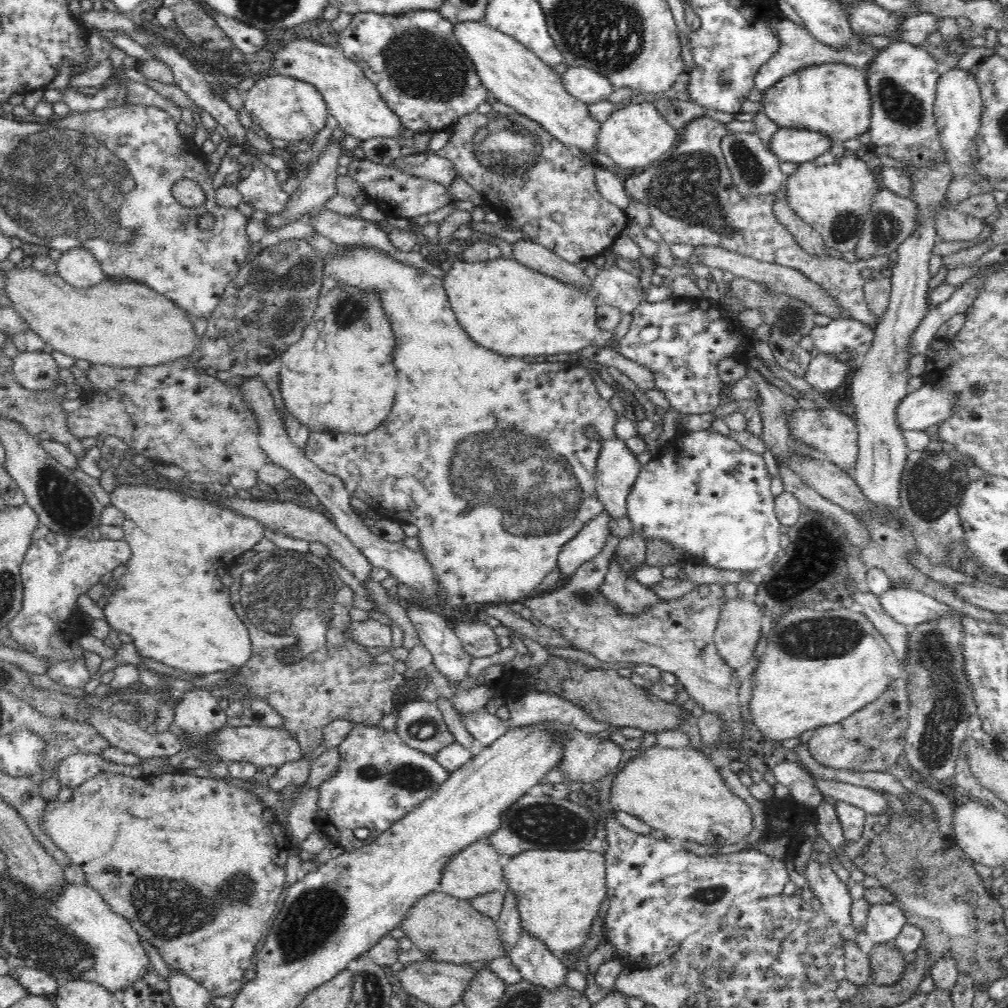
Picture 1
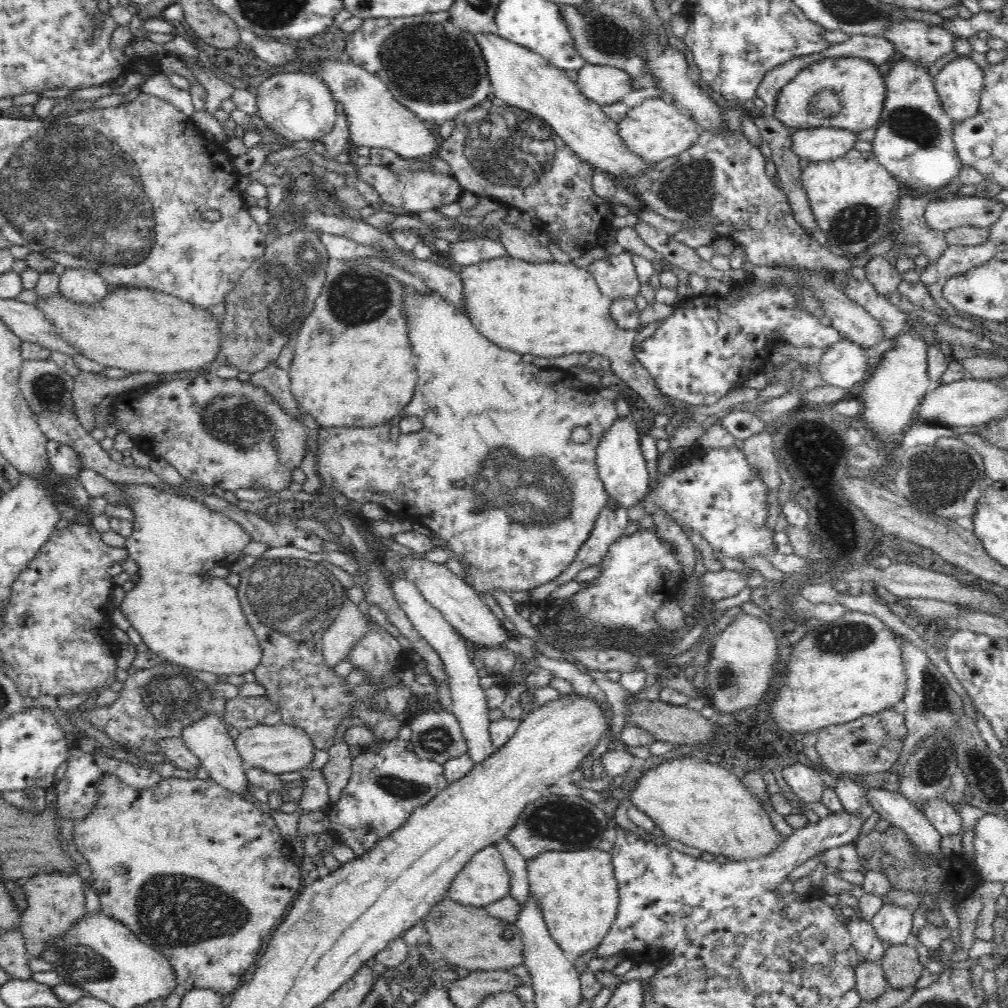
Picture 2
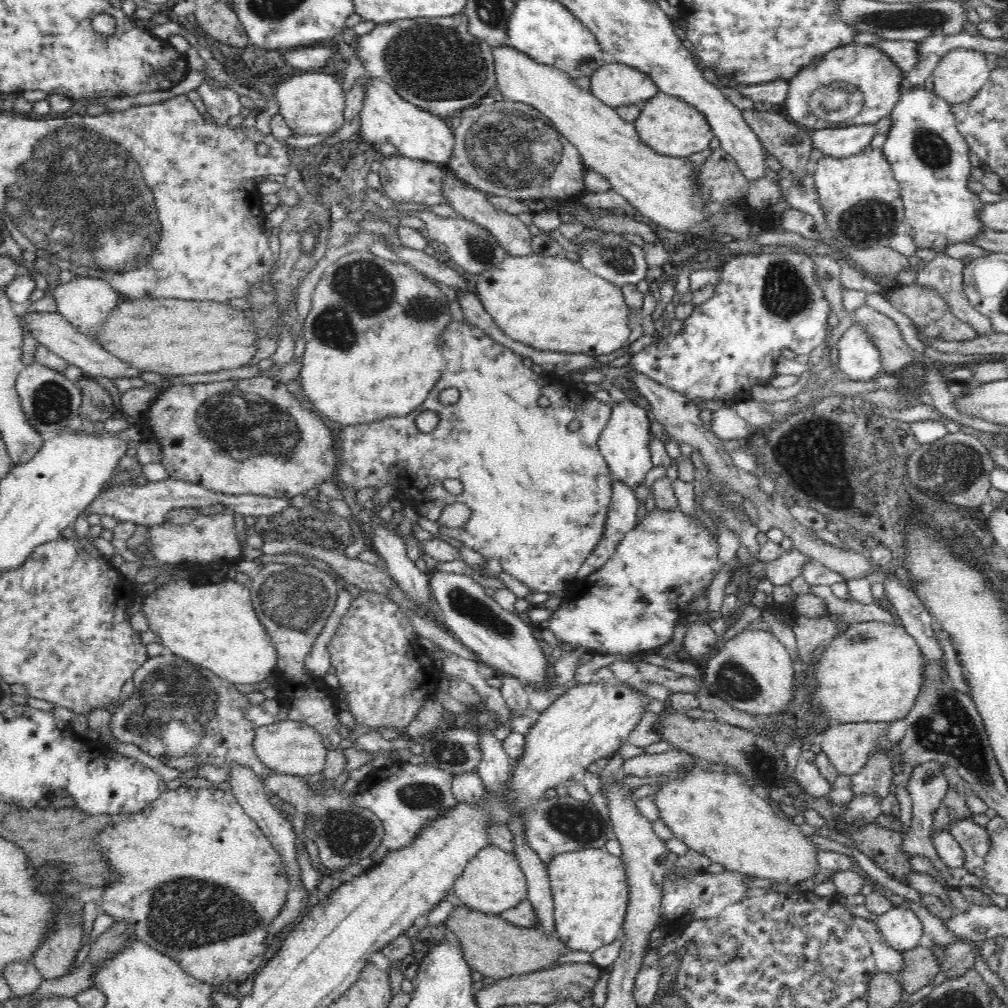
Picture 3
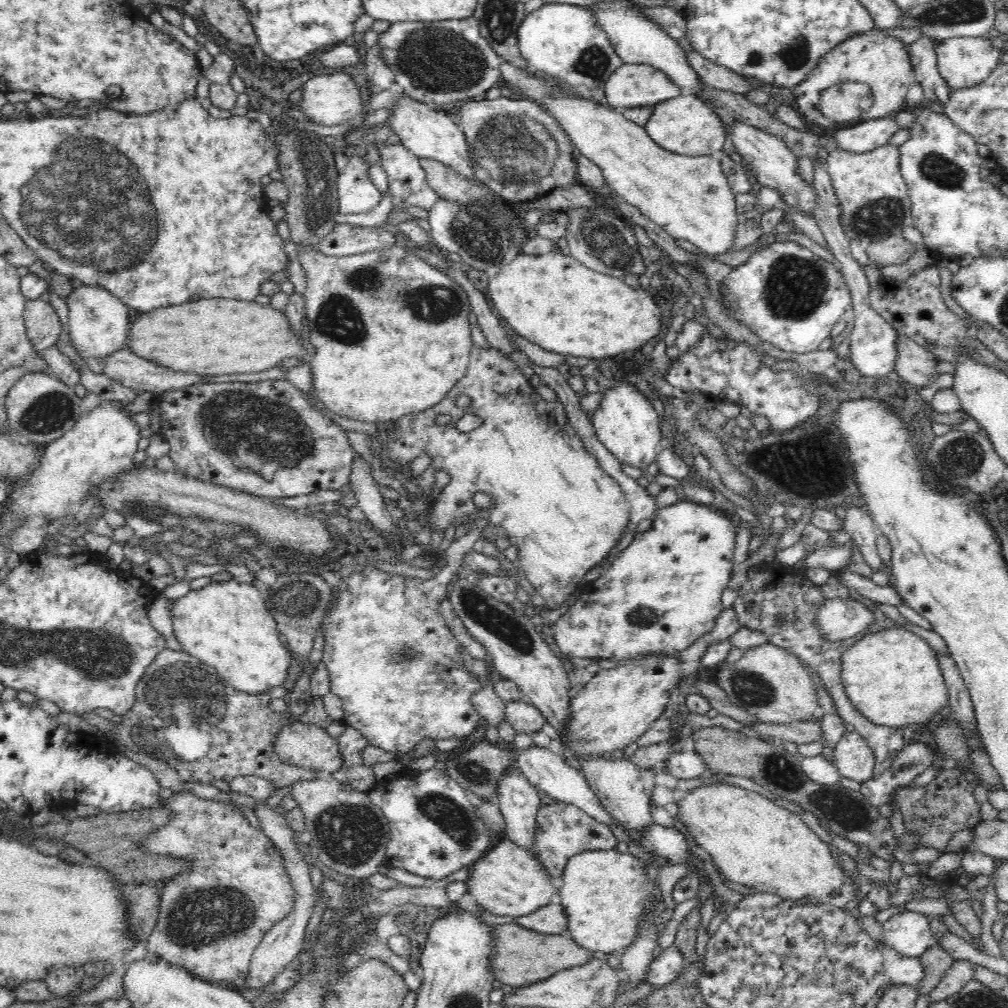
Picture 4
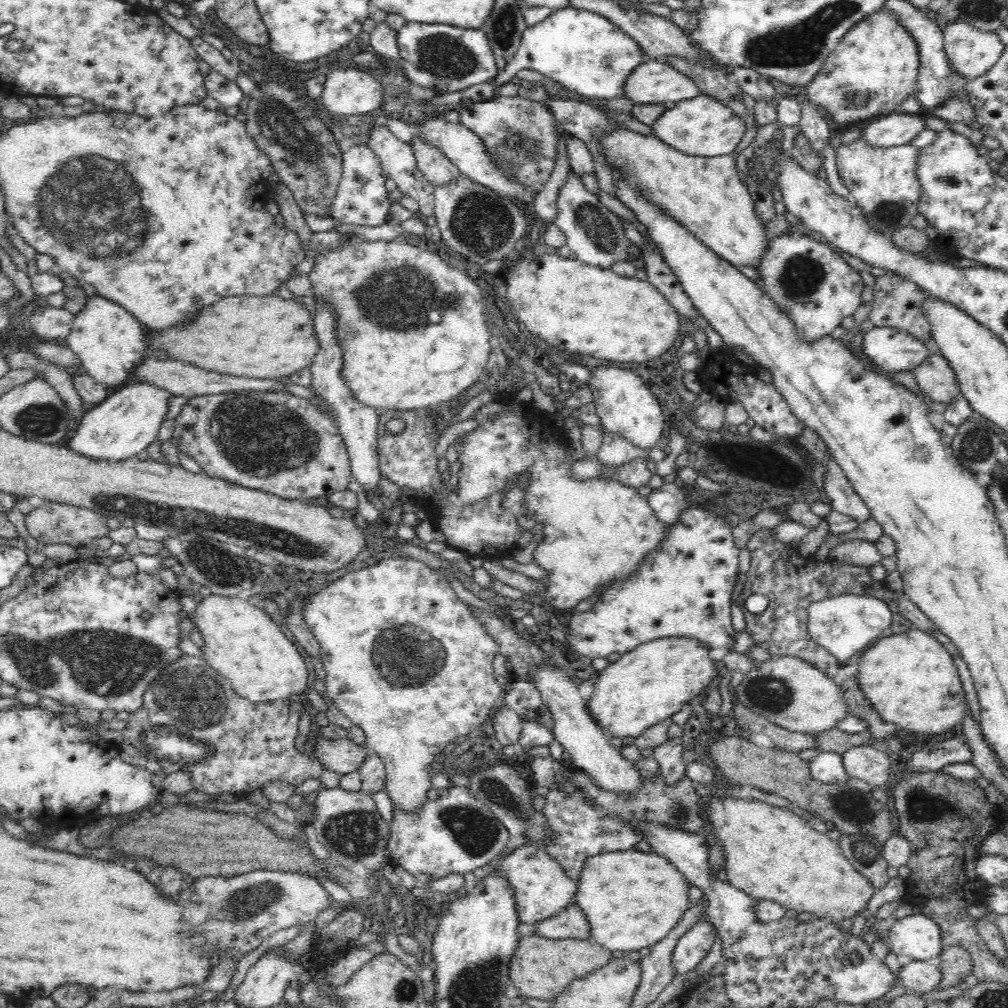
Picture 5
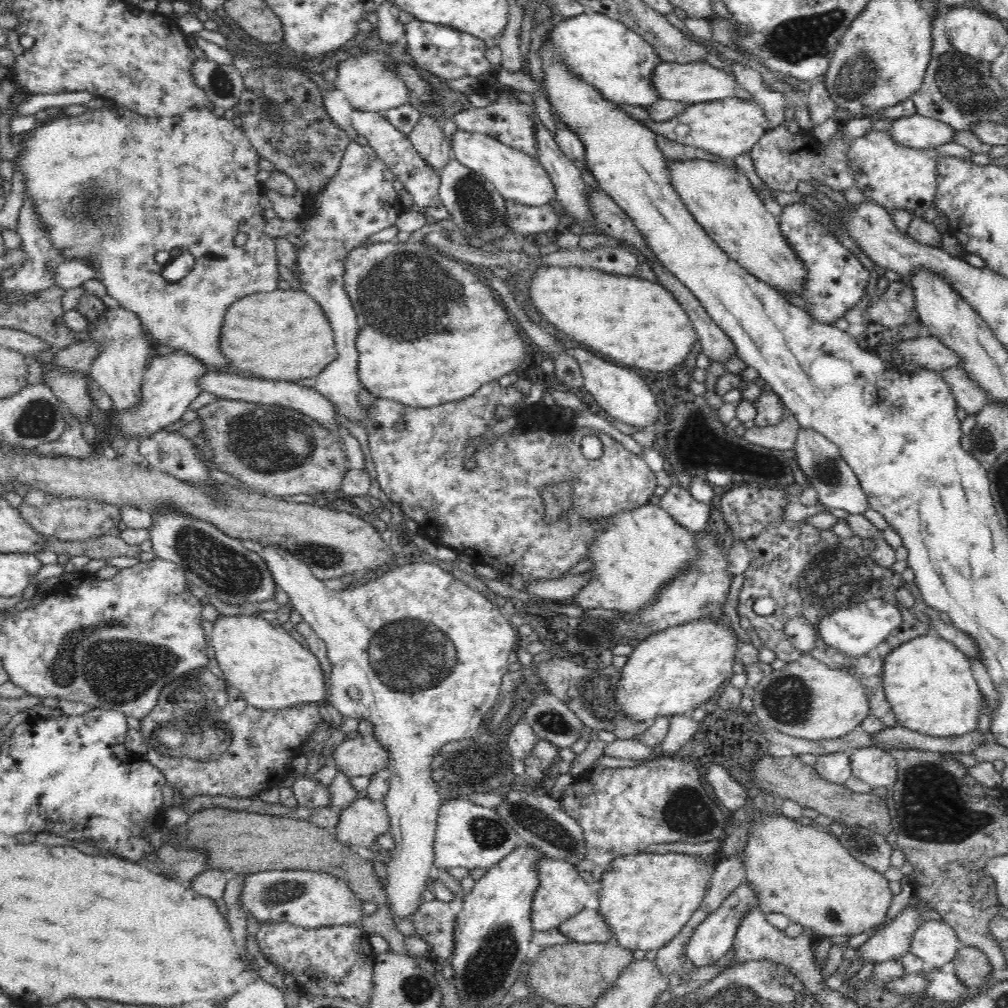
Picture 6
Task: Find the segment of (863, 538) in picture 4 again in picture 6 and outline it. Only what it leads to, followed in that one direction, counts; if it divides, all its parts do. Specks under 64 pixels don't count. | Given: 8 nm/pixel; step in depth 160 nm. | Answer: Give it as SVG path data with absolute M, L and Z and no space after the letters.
M812 428L798 430L795 460L799 465L799 478L817 490L819 502L829 508L840 508L849 514L864 514L869 508L868 497L864 494L855 472L840 456L837 445L830 443L822 434Z

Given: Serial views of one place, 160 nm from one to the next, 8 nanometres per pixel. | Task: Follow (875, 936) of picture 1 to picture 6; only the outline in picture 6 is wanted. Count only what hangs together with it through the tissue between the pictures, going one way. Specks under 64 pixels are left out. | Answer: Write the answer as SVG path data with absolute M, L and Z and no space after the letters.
M928 920L912 936L909 952L921 958L926 967L940 968L952 962L959 943L954 928L938 920Z

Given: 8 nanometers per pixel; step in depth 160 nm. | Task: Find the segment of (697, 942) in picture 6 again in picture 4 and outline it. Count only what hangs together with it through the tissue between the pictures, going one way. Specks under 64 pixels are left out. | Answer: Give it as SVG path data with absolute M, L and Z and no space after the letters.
M673 944L673 946L661 951L659 956L651 961L650 970L645 974L644 982L653 984L653 988L667 985L681 973L685 965L681 952Z

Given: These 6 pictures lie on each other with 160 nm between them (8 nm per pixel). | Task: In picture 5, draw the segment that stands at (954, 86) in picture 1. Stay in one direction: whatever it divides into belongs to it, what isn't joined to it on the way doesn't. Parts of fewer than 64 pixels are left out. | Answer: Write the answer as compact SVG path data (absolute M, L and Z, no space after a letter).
M952 22L941 31L951 69L968 80L986 74L1005 49L997 32L978 30L968 22Z

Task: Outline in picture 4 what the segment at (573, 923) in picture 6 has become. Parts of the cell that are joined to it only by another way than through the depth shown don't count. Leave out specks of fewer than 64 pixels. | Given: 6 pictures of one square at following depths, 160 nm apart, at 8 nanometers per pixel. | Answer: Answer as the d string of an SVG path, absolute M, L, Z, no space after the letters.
M547 904L538 910L533 910L527 916L514 917L514 922L520 927L540 934L562 934L568 931L568 919L561 904Z

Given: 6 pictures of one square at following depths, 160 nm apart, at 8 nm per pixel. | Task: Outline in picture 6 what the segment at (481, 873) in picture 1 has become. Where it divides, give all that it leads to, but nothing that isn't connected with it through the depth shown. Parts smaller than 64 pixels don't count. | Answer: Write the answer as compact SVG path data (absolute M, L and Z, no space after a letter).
M550 857L542 858L538 862L537 875L539 885L531 904L534 931L546 932L558 928L562 922L568 921L568 918L572 918L586 908L586 901L594 895L590 885L583 878L580 878L576 866L567 861Z

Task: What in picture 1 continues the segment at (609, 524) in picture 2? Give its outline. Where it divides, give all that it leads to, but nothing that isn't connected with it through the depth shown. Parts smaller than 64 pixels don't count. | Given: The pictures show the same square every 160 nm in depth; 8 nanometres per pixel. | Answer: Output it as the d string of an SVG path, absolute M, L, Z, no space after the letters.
M604 510L602 514L584 525L584 528L560 549L557 558L557 566L561 573L559 583L572 576L584 562L592 560L602 552L610 535L608 522L611 519L611 516Z

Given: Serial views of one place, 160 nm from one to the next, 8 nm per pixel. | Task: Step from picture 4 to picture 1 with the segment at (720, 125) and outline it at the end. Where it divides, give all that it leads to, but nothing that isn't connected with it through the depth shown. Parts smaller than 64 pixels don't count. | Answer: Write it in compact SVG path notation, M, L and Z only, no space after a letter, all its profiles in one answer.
M652 103L623 104L608 117L597 134L597 152L607 154L620 169L636 171L651 165L678 144L680 130L674 129Z

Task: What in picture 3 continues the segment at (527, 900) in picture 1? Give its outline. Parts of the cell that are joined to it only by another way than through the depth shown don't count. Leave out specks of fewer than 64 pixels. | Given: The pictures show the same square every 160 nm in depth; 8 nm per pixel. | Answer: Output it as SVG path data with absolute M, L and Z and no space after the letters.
M604 849L558 854L548 866L553 892L555 929L571 951L593 953L614 942L622 932L629 903L626 866Z

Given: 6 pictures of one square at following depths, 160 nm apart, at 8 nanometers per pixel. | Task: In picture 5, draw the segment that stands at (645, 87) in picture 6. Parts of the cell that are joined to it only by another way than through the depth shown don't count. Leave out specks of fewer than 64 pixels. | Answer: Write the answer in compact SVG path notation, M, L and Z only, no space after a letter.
M572 7L559 8L552 10L548 17L536 25L527 27L514 58L507 62L504 70L496 75L494 81L474 84L458 92L439 93L427 102L430 106L466 106L486 102L497 94L496 90L502 84L512 80L522 69L536 70L556 80L567 90L587 96L589 99L624 98L626 77L636 66L648 60L641 50L641 46L633 38L620 30L614 22L604 18L604 15Z

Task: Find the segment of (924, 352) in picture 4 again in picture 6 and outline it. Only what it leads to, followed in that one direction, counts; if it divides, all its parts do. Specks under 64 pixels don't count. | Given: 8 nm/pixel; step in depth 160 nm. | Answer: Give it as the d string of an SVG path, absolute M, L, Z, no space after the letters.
M961 367L944 368L941 371L944 381L952 389L951 393L958 406L964 408L968 413L976 415L978 410L990 402L987 394L972 381Z

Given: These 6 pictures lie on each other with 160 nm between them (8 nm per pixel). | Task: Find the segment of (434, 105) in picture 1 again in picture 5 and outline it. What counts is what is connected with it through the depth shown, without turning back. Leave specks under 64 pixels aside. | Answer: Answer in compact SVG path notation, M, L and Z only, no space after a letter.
M406 21L397 31L397 43L401 58L400 72L404 72L411 82L424 88L434 88L436 92L458 92L474 84L492 82L500 72L482 28Z

